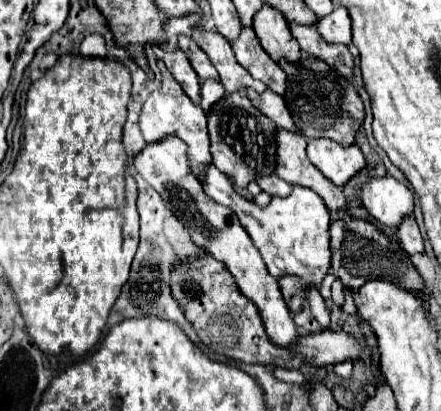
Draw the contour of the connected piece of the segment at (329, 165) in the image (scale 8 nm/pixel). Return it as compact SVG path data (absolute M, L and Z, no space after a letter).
M309 139L307 157L337 187L345 187L365 167L365 157L357 145L341 147L331 139Z

